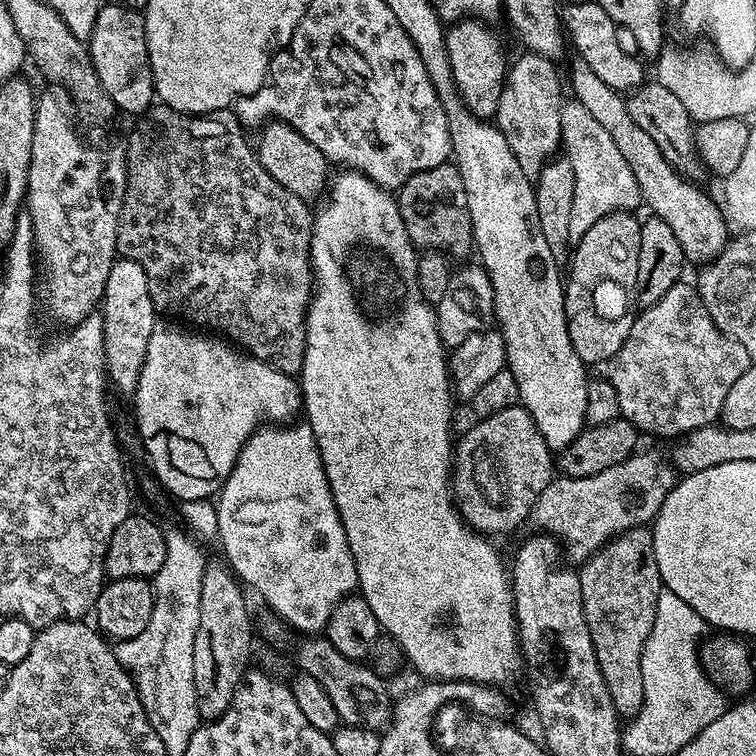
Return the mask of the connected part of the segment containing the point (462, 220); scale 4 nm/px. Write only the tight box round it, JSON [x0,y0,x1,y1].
[398,163,473,258]

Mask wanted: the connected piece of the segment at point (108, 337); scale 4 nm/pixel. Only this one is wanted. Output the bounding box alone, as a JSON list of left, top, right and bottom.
[102,258,158,397]

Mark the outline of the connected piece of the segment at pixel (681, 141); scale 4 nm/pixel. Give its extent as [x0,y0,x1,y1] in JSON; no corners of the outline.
[626,82,706,182]

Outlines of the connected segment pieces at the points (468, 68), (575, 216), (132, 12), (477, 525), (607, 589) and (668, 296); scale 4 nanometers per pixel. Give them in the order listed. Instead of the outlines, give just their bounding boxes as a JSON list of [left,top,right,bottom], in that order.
[[445,18,506,121],[560,98,641,241],[86,3,156,114],[450,406,554,538],[579,527,662,718],[606,283,750,436]]

